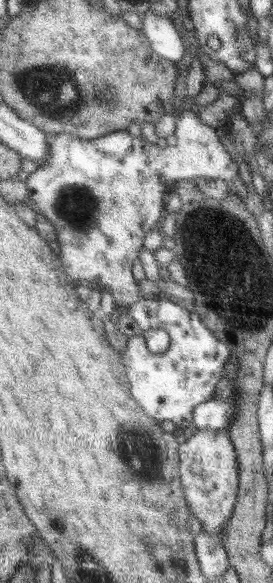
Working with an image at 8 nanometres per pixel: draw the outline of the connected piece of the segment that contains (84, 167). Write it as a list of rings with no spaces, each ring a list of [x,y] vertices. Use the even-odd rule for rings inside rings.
[[[185,110],[176,120],[174,134],[176,146],[162,149],[141,136],[133,137],[128,130],[118,130],[96,139],[78,139],[63,133],[51,136],[45,160],[27,177],[25,186],[29,197],[42,215],[54,226],[60,246],[59,260],[64,271],[76,283],[89,281],[104,285],[110,290],[116,304],[126,308],[140,300],[139,285],[135,282],[132,267],[143,248],[144,235],[159,229],[164,218],[164,194],[176,187],[178,180],[197,177],[224,179],[230,183],[240,177],[238,166],[224,146],[220,144],[216,129],[202,123],[198,110]]]

